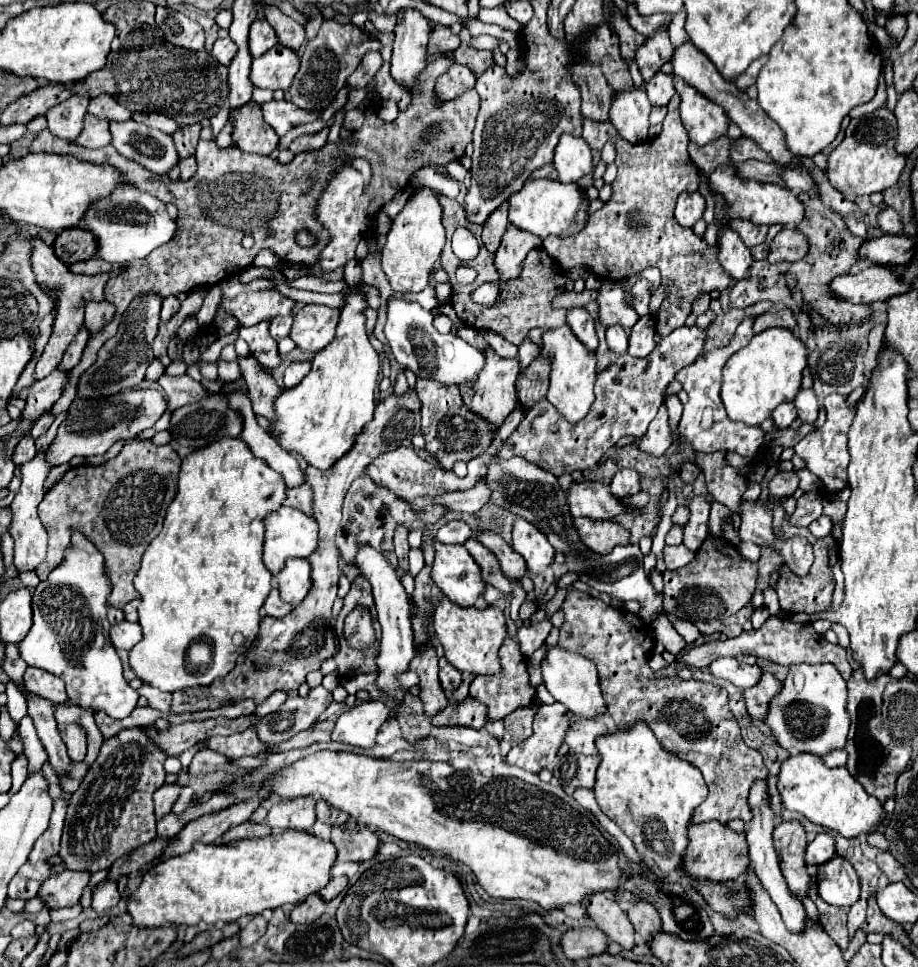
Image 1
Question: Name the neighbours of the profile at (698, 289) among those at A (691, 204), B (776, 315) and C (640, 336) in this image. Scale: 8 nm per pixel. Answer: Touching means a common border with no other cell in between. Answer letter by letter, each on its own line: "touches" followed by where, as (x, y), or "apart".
A: touches (674, 209)
B: apart
C: touches (653, 323)

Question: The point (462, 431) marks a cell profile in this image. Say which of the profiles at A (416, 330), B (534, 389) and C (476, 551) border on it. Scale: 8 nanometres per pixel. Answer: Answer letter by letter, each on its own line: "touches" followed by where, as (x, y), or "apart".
A: touches (438, 381)
B: apart
C: apart

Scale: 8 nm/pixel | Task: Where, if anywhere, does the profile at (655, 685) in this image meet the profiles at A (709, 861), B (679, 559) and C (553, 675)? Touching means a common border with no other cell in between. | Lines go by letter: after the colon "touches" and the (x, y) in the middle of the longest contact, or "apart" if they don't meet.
A: touches (710, 820)
B: apart
C: touches (596, 671)

